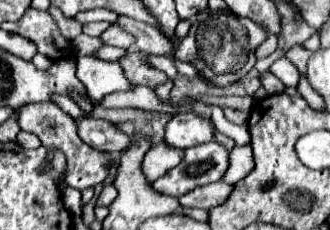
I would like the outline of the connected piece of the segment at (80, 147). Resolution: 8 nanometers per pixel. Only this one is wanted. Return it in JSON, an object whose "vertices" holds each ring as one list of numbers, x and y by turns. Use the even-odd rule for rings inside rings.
{"vertices":[[38,102,38,104,24,104,20,108,16,108,16,116,18,116,18,124,22,130,32,132,40,138,42,146,48,150,48,154,52,156,56,150,60,150,66,156,68,162,68,174,66,174,66,184,78,190,84,190,88,186,96,186,100,182,104,182,104,178,108,176,110,164,112,164,112,154,110,152,100,152,94,150,92,146,88,146,86,142,80,140,78,136,78,124,76,120,66,114,60,106,56,106,54,102]]}

